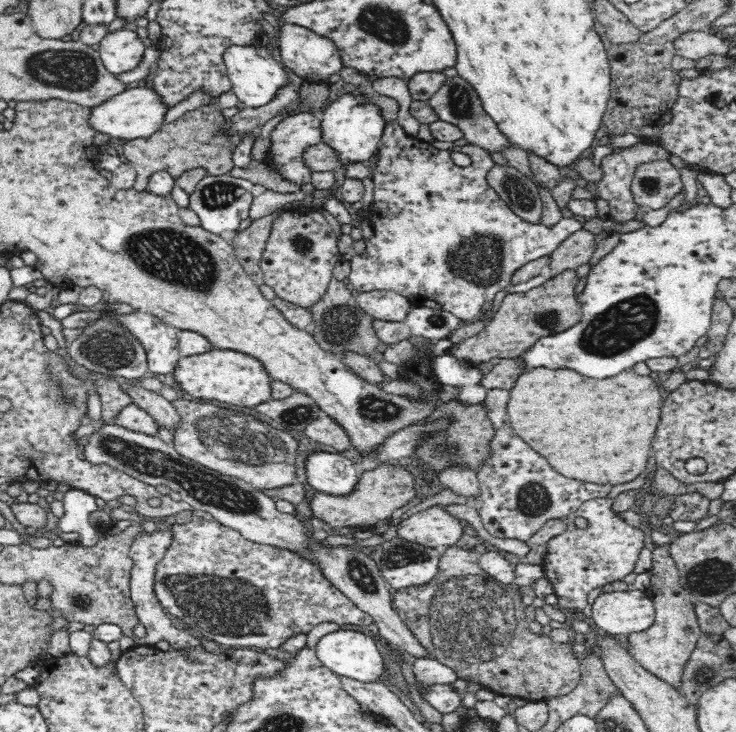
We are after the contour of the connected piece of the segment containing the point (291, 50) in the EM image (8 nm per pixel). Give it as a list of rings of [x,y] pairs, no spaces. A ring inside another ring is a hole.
[[[280,24],[278,34],[278,50],[283,64],[304,80],[323,82],[329,80],[332,74],[339,74],[343,67],[341,55],[328,37],[316,34],[304,26],[295,24]]]

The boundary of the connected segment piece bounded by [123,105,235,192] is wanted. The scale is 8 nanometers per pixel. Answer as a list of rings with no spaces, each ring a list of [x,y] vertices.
[[[202,106],[194,111],[186,112],[177,120],[164,123],[158,132],[150,138],[128,140],[124,144],[123,159],[136,168],[136,178],[132,188],[144,191],[148,178],[156,170],[164,170],[177,179],[183,172],[191,168],[206,168],[207,174],[226,175],[235,167],[232,160],[233,150],[230,150],[228,140],[231,136],[217,136],[220,126],[225,124],[226,118],[221,116],[221,107]]]

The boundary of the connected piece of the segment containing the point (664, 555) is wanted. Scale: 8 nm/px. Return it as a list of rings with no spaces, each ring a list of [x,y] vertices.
[[[659,547],[652,552],[652,555],[652,569],[648,572],[652,580],[652,590],[647,594],[654,602],[655,620],[645,632],[628,635],[628,647],[624,649],[646,671],[678,691],[684,667],[702,633],[697,622],[693,600],[691,595],[679,585],[678,568],[670,552],[666,548]]]

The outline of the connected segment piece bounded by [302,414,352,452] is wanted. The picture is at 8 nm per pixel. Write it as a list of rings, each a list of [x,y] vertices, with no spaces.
[[[326,414],[310,422],[302,431],[302,434],[310,440],[314,440],[314,442],[333,446],[340,452],[346,451],[352,446],[352,441],[344,428]]]

